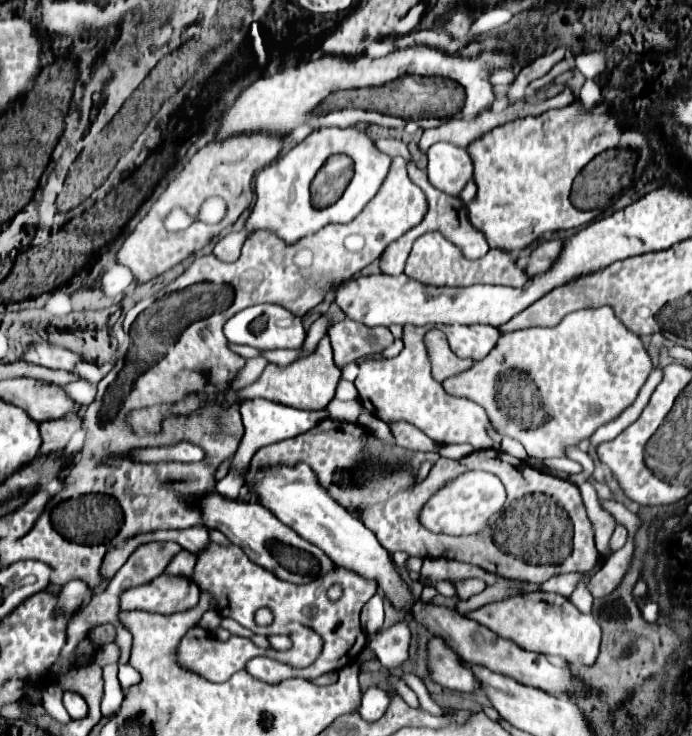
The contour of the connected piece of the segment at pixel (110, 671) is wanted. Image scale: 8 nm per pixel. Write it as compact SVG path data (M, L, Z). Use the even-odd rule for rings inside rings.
M106 665L104 667L104 697L102 697L102 715L110 717L118 711L122 699L124 699L124 691L116 679L118 673L118 665Z

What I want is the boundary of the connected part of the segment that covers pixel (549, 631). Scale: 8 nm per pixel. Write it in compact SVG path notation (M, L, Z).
M520 593L516 597L484 605L466 613L466 617L482 623L496 635L510 639L524 649L562 657L570 665L594 665L600 653L602 629L596 619L590 613L578 611L570 599L556 593Z

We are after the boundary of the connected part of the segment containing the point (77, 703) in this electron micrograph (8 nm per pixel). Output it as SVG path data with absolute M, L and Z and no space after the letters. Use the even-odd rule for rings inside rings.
M64 691L62 703L64 703L64 707L66 707L66 711L68 711L68 715L72 719L84 719L88 715L86 701L78 693L74 693L74 691Z

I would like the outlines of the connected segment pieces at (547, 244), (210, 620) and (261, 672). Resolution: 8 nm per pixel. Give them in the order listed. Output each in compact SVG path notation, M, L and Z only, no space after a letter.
M554 239L554 241L544 241L540 243L532 253L530 253L530 261L524 267L526 275L538 275L542 271L546 271L546 267L550 267L550 263L554 263L554 259L558 257L558 249L562 249L562 239Z
M206 611L204 613L204 617L202 617L202 621L198 623L202 629L206 629L206 631L214 631L218 625L220 625L220 621L222 621L222 615L218 613L218 611Z
M250 661L246 665L246 671L260 679L260 681L266 681L266 683L280 683L284 679L290 677L292 673L292 667L288 665L280 665L278 661Z

